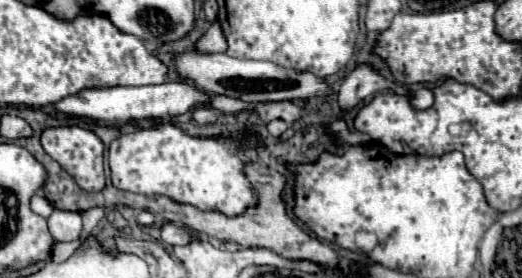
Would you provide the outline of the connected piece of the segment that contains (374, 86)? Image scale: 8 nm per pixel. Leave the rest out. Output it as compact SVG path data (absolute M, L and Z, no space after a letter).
M357 66L341 84L339 90L339 108L341 112L349 112L353 108L357 108L359 102L365 100L365 96L383 90L383 88L391 88L397 94L401 94L401 90L405 90L403 86L399 86L397 82L387 82L385 78L381 78L377 72L373 72L373 68L369 66Z

